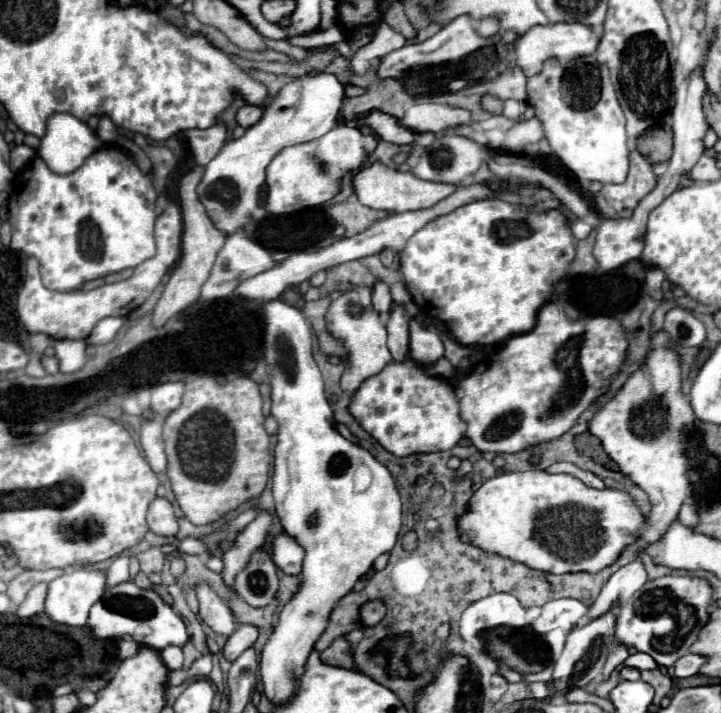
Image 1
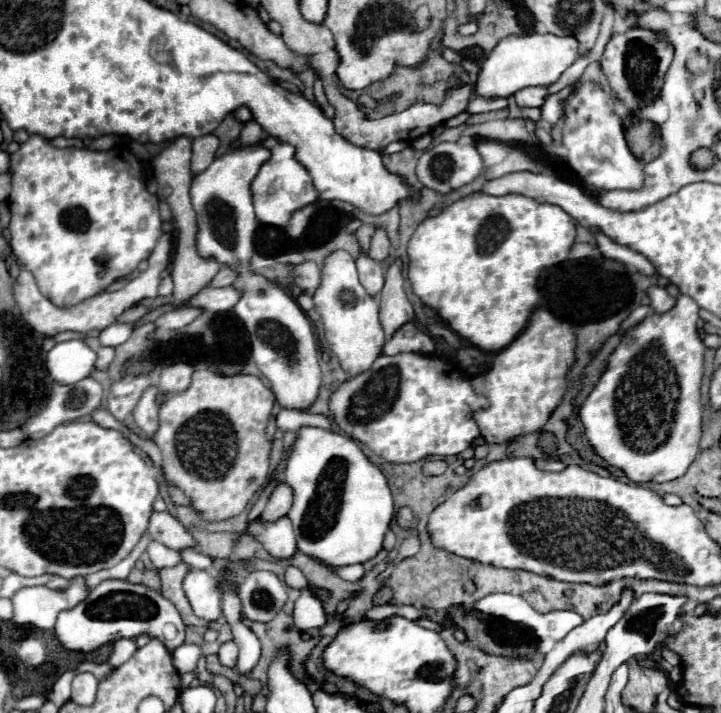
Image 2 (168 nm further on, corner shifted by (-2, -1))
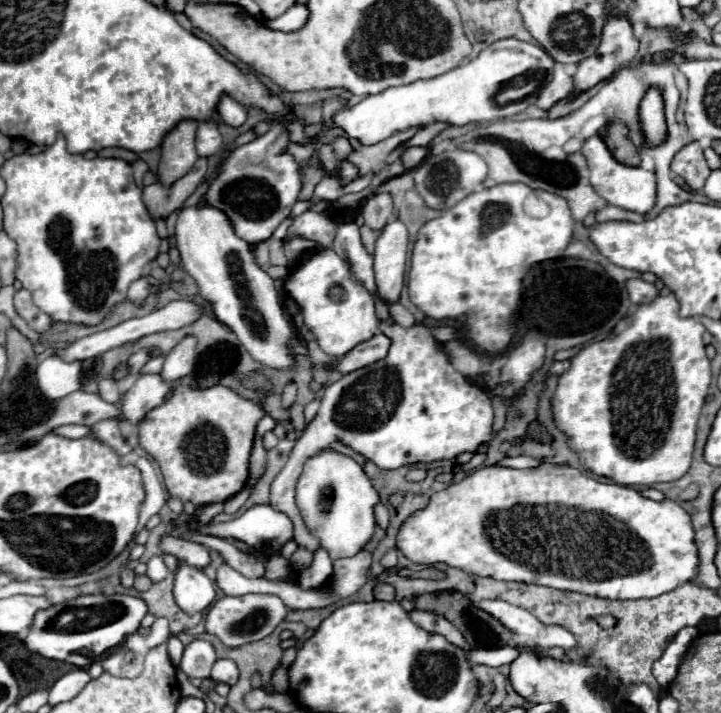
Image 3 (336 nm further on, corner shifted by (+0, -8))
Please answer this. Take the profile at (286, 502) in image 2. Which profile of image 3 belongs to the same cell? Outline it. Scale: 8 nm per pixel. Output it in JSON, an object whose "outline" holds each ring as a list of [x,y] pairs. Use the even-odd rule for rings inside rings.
{"outline":[[[382,323],[380,329],[392,339],[388,355],[326,387],[318,415],[296,441],[288,463],[270,489],[270,507],[294,519],[294,541],[310,551],[318,549],[318,539],[306,529],[294,501],[294,487],[308,457],[340,441],[374,461],[380,469],[400,469],[414,463],[454,459],[464,451],[476,453],[492,435],[494,411],[488,393],[452,367],[428,327],[414,325],[404,329],[396,323]]]}

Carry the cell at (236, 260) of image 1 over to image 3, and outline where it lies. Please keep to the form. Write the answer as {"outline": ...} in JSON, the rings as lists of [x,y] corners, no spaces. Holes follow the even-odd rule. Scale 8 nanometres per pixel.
{"outline":[[[138,349],[136,353],[132,353],[130,359],[128,359],[130,375],[138,375],[142,371],[142,367],[146,365],[148,359],[150,359],[150,349]]]}

